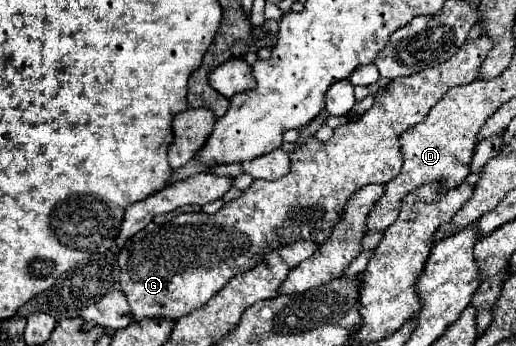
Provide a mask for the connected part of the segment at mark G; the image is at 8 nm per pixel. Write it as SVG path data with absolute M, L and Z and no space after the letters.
M480 36L460 46L456 56L444 62L442 66L422 70L418 74L412 74L410 78L398 78L390 82L384 92L374 96L374 106L362 118L358 118L356 122L352 120L346 126L338 126L334 130L334 136L326 144L312 138L310 142L290 152L292 168L286 176L274 182L254 180L252 186L246 192L242 192L238 200L224 204L224 208L214 216L206 212L178 214L174 220L162 226L152 222L142 232L134 234L118 252L120 284L132 308L134 320L182 318L192 310L204 306L228 282L228 278L252 270L264 258L266 252L278 250L280 246L288 246L298 240L312 240L324 244L332 234L334 226L342 220L346 202L356 190L360 190L364 184L386 184L400 172L404 164L400 154L400 136L414 124L422 122L428 116L430 108L448 92L448 88L476 80L478 68L492 46L494 46L492 38Z

